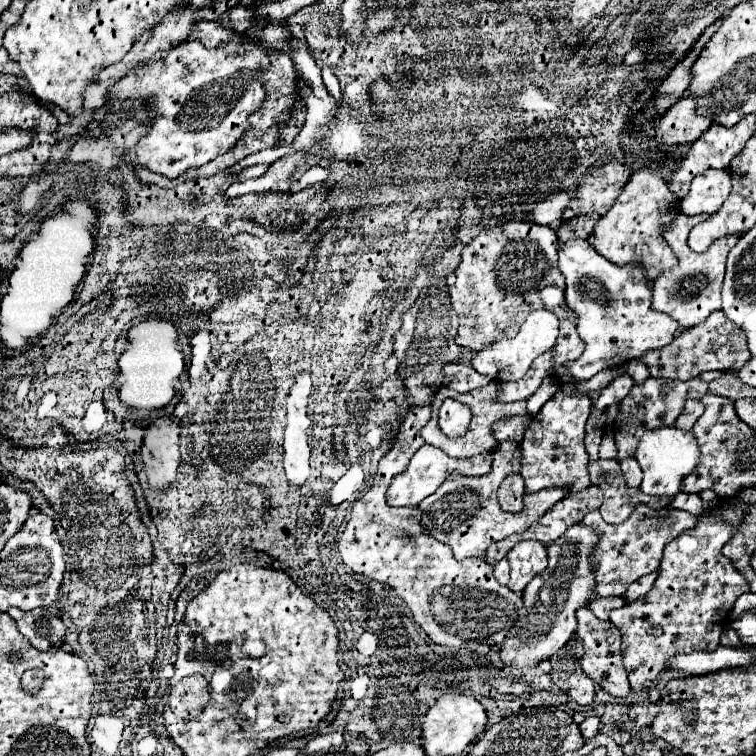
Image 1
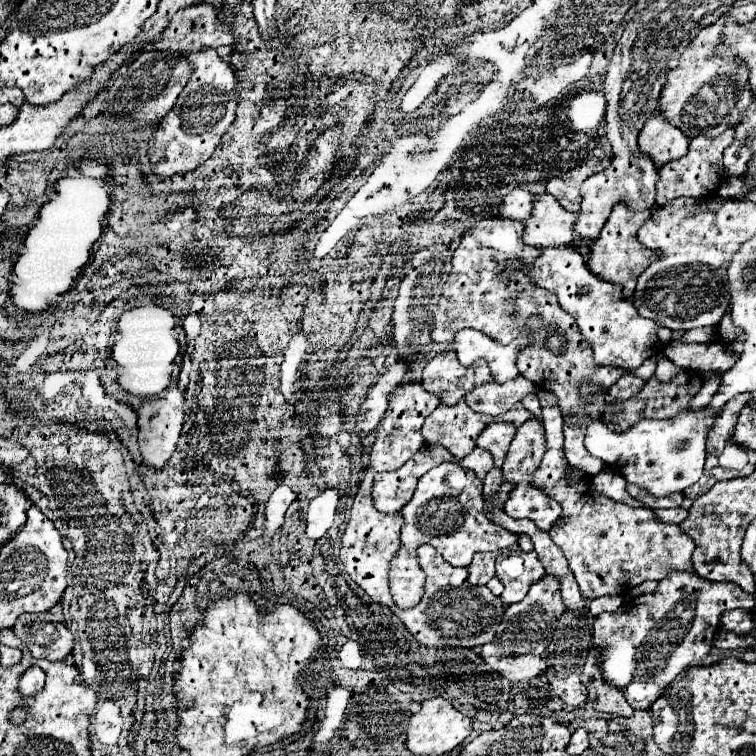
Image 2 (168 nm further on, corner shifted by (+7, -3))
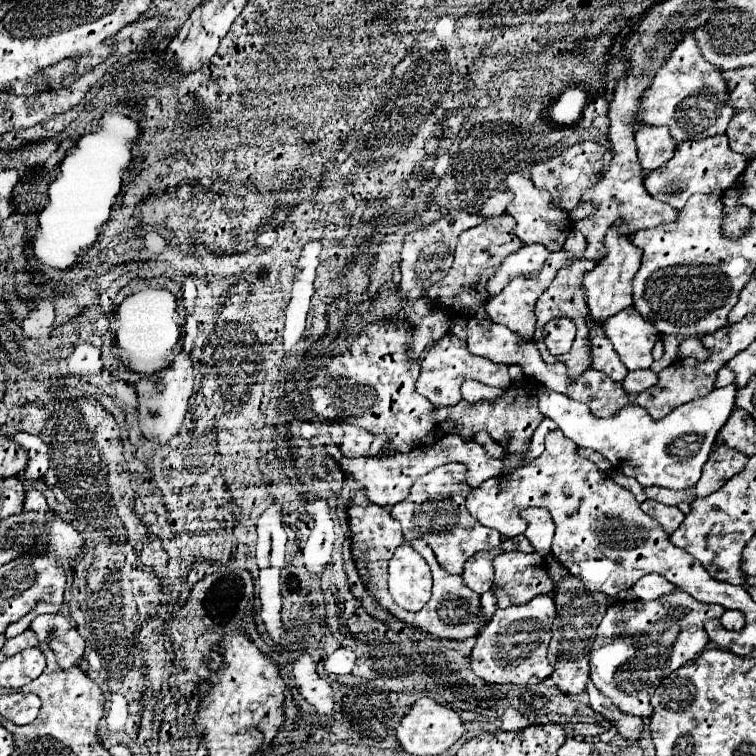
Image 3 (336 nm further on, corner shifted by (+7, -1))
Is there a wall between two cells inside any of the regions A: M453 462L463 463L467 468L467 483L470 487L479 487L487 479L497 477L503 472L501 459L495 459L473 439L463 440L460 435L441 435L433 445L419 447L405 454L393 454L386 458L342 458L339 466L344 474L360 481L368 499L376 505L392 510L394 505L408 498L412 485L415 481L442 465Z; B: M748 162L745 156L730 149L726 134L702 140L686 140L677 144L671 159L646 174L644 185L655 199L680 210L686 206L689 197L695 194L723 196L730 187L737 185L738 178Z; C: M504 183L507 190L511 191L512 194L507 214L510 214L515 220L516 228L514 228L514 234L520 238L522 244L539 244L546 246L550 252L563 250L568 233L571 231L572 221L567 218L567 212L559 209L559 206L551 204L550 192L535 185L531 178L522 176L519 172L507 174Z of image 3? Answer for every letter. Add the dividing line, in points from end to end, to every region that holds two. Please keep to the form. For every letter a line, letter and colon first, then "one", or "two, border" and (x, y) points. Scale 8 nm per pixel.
A: one
B: one
C: one

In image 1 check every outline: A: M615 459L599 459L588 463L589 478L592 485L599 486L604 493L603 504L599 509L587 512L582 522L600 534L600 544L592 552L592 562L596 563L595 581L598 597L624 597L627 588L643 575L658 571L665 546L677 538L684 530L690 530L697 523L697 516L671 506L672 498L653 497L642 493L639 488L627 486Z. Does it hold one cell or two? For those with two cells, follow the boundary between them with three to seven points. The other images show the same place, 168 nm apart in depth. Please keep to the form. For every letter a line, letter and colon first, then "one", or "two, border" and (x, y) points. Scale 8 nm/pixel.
A: two, border (670, 506), (654, 508), (640, 503), (620, 522), (608, 522), (600, 515), (598, 509)

